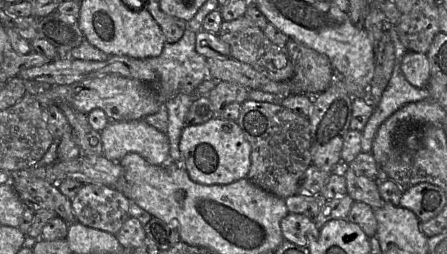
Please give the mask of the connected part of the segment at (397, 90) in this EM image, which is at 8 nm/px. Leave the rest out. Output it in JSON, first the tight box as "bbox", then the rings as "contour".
{"bbox":[361,25,430,153],"contour":[[[395,25],[387,26],[394,47],[394,67],[389,83],[384,90],[380,102],[374,107],[373,112],[363,129],[361,137],[361,152],[371,153],[373,140],[379,127],[398,109],[410,102],[430,98],[427,88],[418,88],[411,85],[404,77],[401,70],[401,61],[408,50],[401,43]]]}

